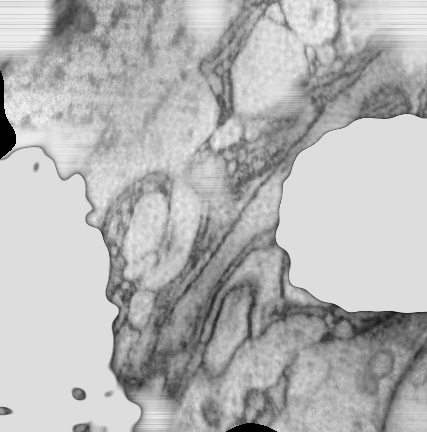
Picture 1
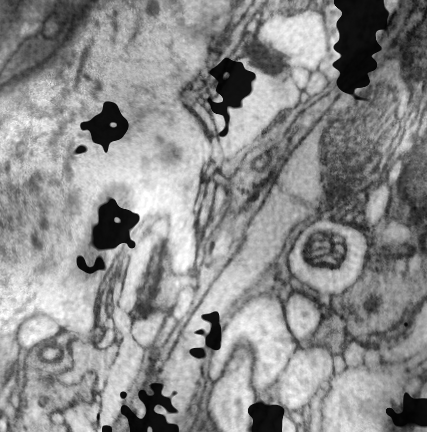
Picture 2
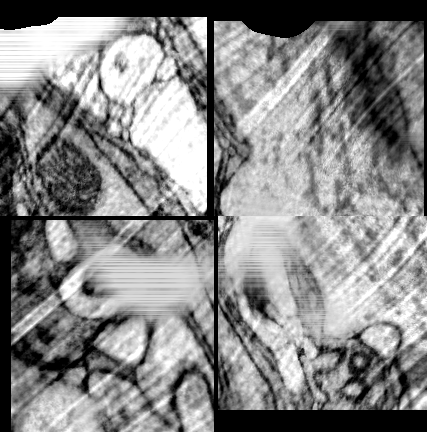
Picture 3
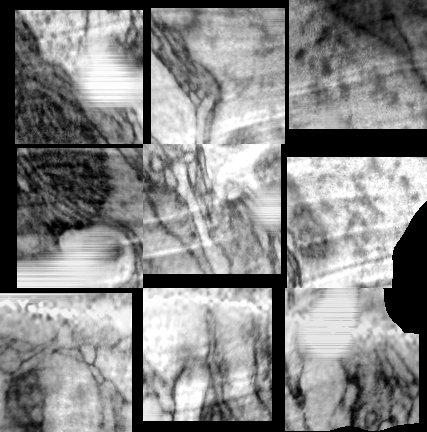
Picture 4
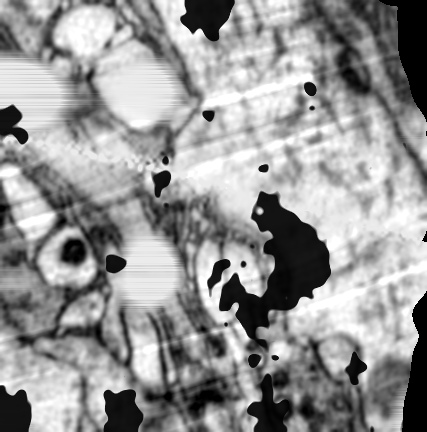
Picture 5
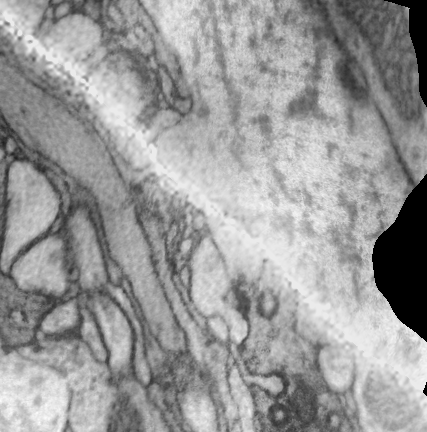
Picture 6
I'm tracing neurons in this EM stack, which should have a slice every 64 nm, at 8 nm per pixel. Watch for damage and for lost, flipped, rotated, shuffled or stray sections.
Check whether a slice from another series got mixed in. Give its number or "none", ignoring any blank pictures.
none

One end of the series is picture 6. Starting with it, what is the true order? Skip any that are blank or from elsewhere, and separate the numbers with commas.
6, 5, 1, 3, 2, 4

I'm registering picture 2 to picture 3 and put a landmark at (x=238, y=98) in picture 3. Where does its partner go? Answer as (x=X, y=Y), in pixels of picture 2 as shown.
(x=188, y=55)

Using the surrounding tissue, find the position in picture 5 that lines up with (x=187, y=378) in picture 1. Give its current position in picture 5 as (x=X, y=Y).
(x=184, y=427)

